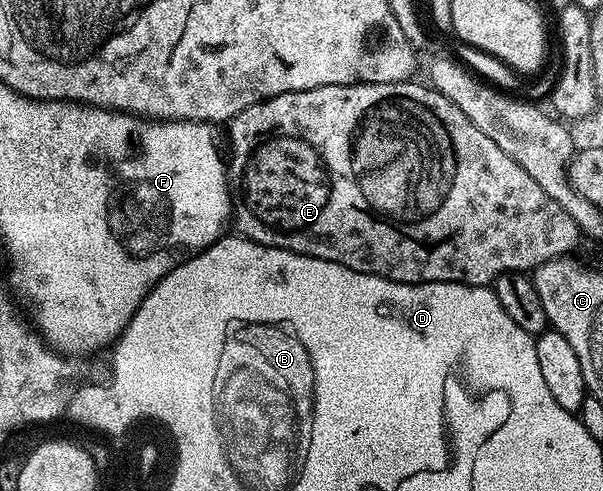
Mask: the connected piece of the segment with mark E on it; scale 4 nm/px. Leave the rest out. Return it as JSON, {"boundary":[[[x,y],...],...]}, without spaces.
{"boundary":[[[416,79],[398,83],[378,83],[377,85],[327,85],[306,91],[283,93],[262,101],[258,105],[246,107],[233,117],[228,129],[228,153],[226,149],[226,168],[228,170],[228,191],[234,210],[235,232],[245,237],[253,245],[274,247],[277,251],[285,249],[318,259],[333,261],[350,267],[359,273],[372,273],[403,285],[425,285],[431,281],[453,281],[459,285],[491,286],[501,273],[534,271],[542,263],[553,261],[556,257],[567,257],[573,252],[582,234],[578,223],[494,143],[494,139],[482,135],[462,111],[446,95],[427,84],[419,85]]]}

